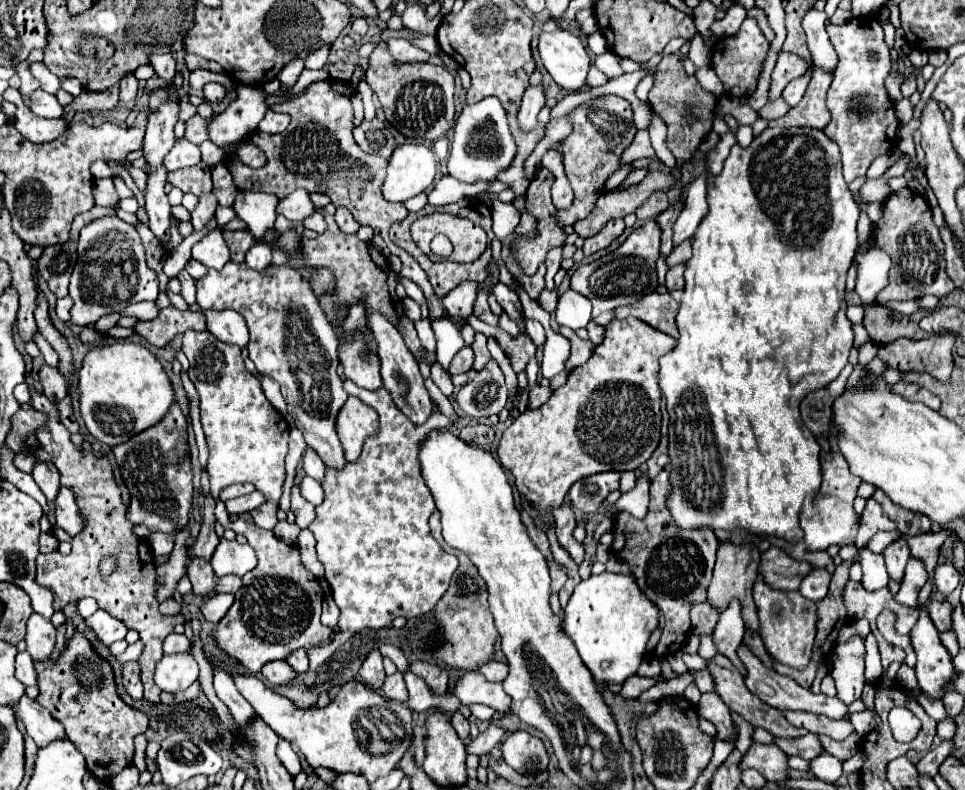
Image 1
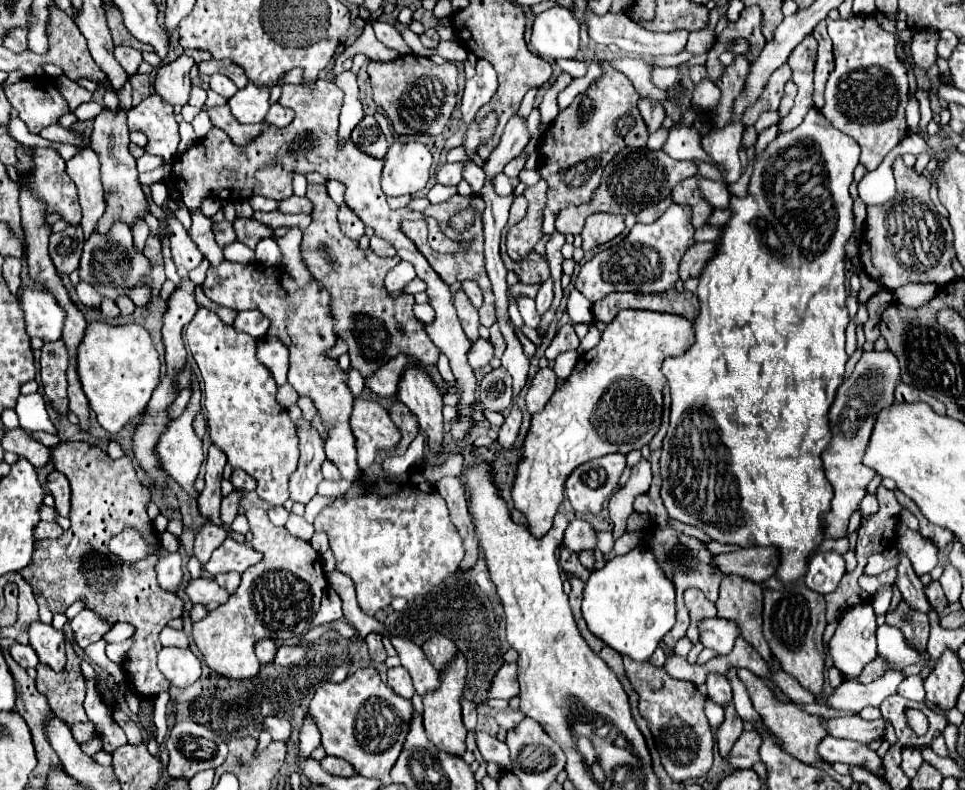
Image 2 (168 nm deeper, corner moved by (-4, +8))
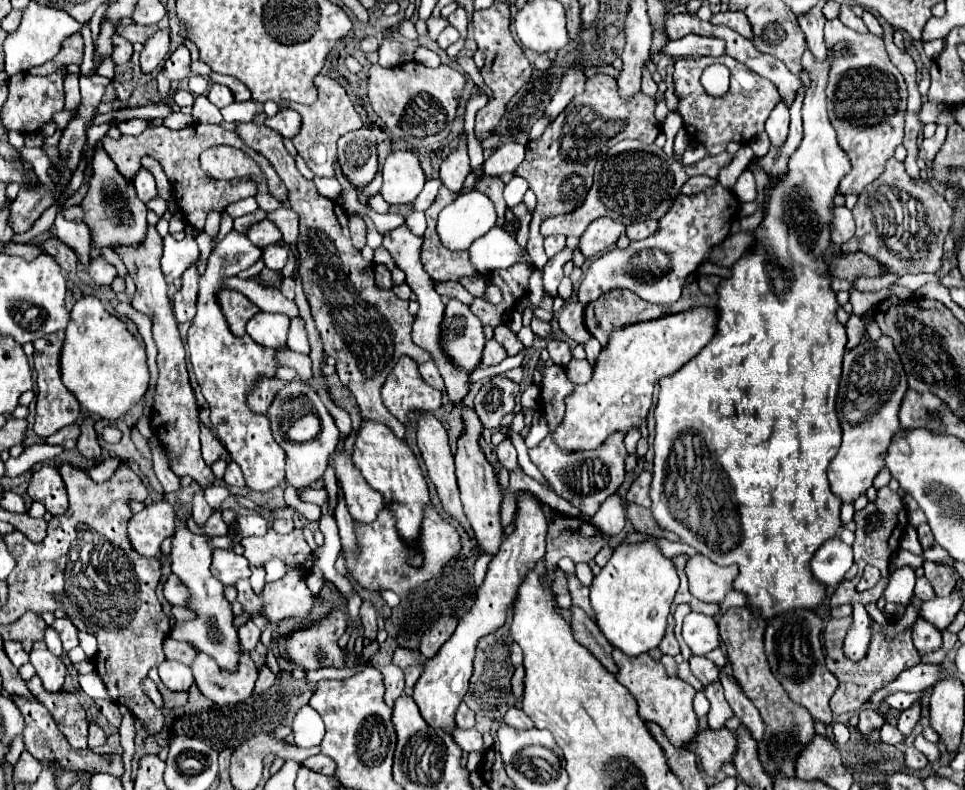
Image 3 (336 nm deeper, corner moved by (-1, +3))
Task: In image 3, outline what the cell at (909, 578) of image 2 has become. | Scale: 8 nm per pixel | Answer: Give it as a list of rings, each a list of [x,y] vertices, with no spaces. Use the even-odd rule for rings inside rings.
[[[912,596],[910,606],[914,606],[914,608],[918,610],[916,622],[914,622],[914,626],[912,626],[912,640],[914,640],[914,646],[920,650],[920,654],[926,654],[926,652],[938,650],[938,648],[940,648],[940,644],[942,644],[940,630],[938,630],[938,628],[934,628],[934,626],[924,618],[924,616],[920,616],[922,600],[918,600],[916,596]]]

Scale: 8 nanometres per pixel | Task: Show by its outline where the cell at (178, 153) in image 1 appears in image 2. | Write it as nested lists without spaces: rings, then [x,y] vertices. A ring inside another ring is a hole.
[[[145,153],[141,159],[137,159],[137,171],[139,171],[139,173],[157,169],[157,167],[161,167],[161,165],[163,165],[163,159],[161,159],[161,157],[155,157],[155,155],[149,155],[149,153]]]

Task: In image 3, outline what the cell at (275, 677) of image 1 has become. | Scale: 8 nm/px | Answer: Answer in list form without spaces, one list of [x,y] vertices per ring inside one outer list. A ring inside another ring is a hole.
[[[248,622],[248,626],[242,626],[242,630],[238,630],[238,638],[240,638],[242,650],[254,652],[260,642],[260,630],[256,628],[254,622]]]

